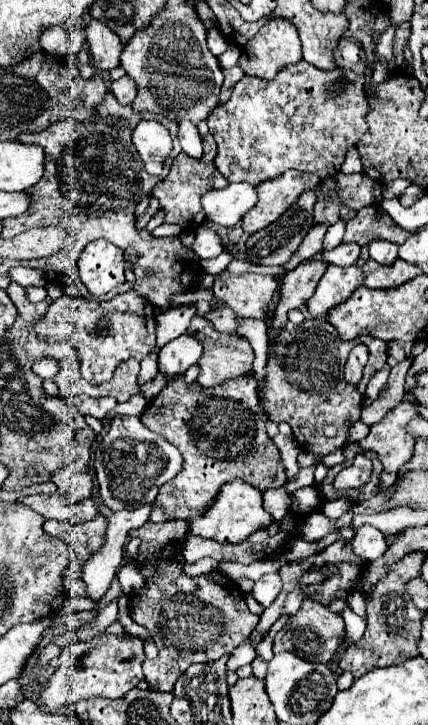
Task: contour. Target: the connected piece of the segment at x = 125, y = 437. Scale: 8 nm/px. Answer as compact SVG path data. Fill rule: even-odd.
M116 416L108 434L98 438L92 466L98 474L100 496L110 510L130 510L146 502L154 502L164 482L172 480L182 470L182 454L162 434L152 432L138 416Z

